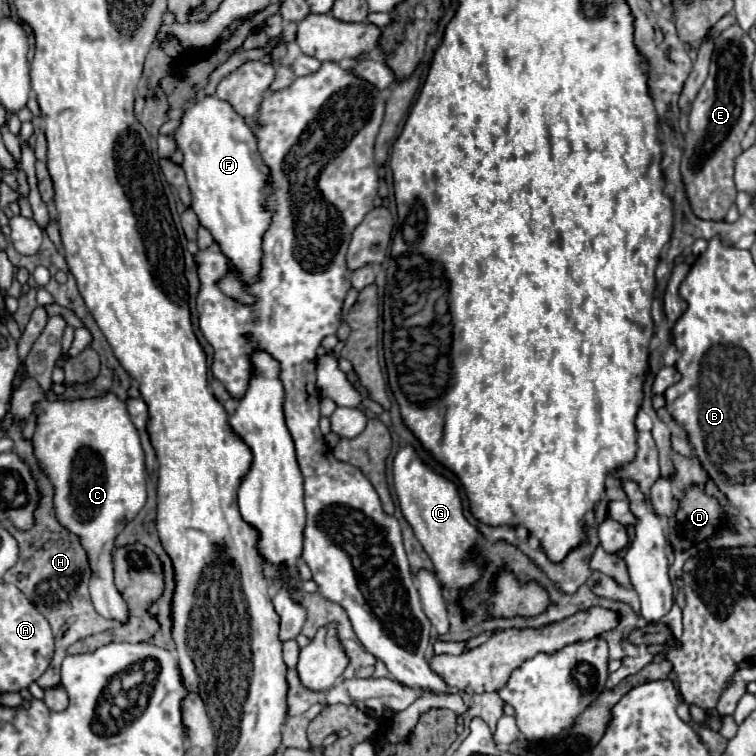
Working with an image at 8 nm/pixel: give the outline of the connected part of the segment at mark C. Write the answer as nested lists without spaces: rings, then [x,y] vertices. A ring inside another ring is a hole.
[[[24,375],[22,385],[12,397],[12,413],[14,421],[24,423],[26,417],[36,411],[38,413],[38,425],[34,429],[34,453],[38,461],[42,463],[44,471],[48,473],[50,481],[54,483],[56,495],[54,495],[54,507],[58,521],[76,533],[88,551],[90,567],[92,567],[92,579],[90,579],[90,597],[96,607],[96,611],[106,619],[118,619],[124,623],[128,619],[128,609],[114,587],[114,575],[112,575],[112,545],[114,537],[124,529],[124,525],[136,517],[136,513],[146,503],[146,463],[144,463],[144,449],[140,443],[140,435],[136,427],[132,425],[132,419],[128,417],[126,405],[112,393],[98,397],[98,399],[84,399],[84,401],[48,401],[44,391]]]

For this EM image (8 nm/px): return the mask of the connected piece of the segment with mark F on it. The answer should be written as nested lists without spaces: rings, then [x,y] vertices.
[[[206,95],[190,105],[184,107],[182,121],[174,131],[172,139],[176,141],[178,149],[184,153],[184,171],[192,191],[192,209],[198,215],[200,223],[210,229],[214,241],[220,245],[222,253],[230,259],[230,263],[242,273],[246,283],[254,283],[260,271],[260,255],[262,255],[262,235],[270,225],[270,213],[264,209],[264,199],[268,193],[270,169],[262,163],[262,157],[256,147],[256,137],[252,129],[244,123],[244,119],[232,109],[230,103]]]

